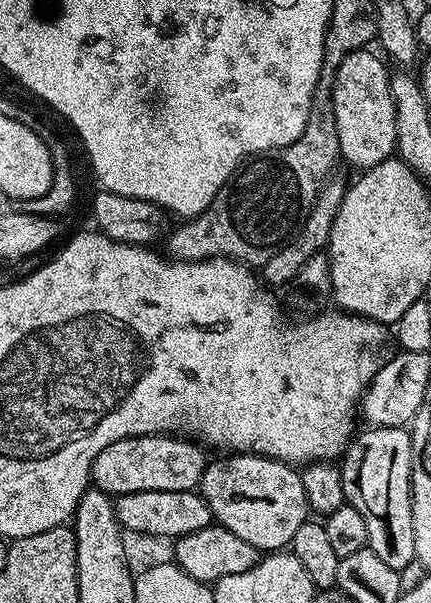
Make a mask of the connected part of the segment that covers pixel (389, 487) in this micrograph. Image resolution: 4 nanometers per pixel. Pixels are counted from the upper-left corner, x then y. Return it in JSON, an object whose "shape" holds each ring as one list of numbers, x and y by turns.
{"shape":[[382,425,366,428,366,433,358,432,349,443,339,461,343,491,348,504,363,515,367,522,369,536,368,549,387,567,400,571,407,563,415,560,415,527,413,526,413,439,408,428,400,425]]}

